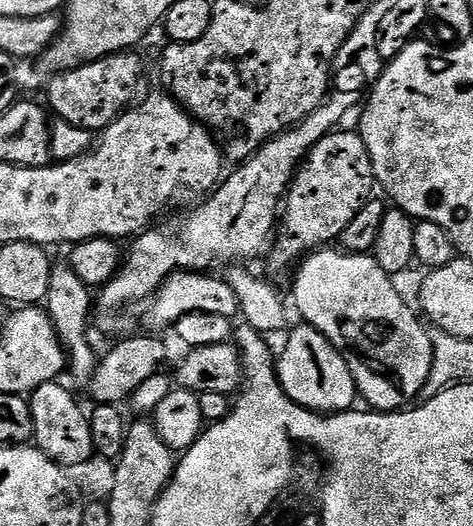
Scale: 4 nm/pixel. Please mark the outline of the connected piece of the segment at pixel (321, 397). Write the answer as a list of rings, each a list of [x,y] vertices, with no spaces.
[[[298,323],[292,329],[289,330],[290,338],[287,339],[282,353],[280,349],[280,356],[276,361],[278,381],[284,387],[286,396],[291,397],[297,405],[323,415],[353,410],[356,390],[352,371],[339,349],[310,325]]]

